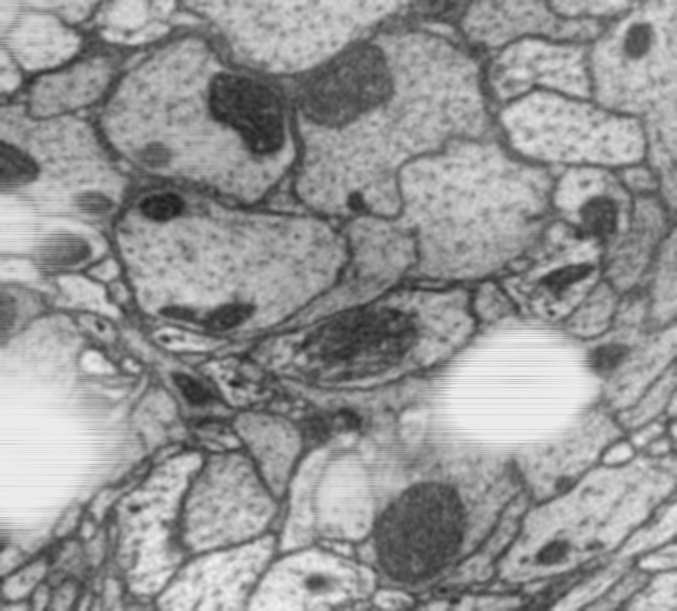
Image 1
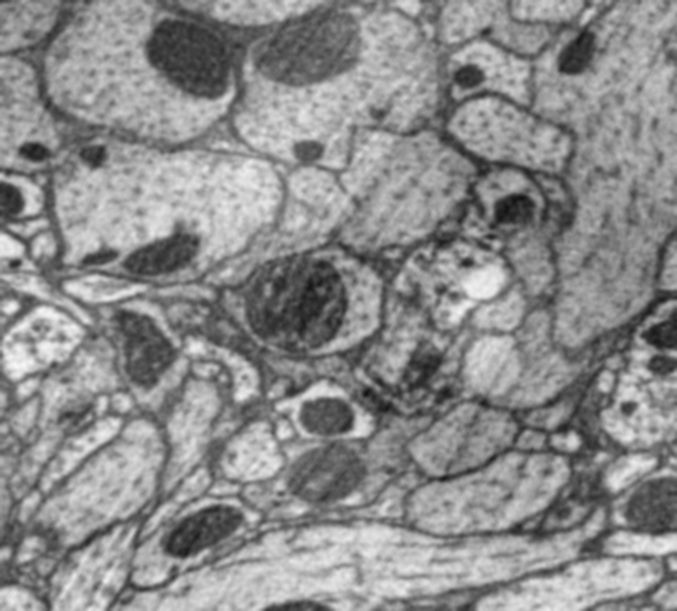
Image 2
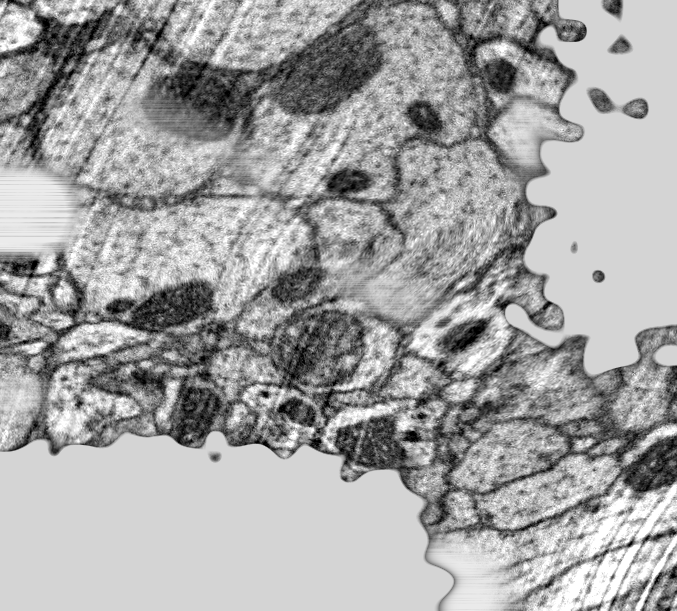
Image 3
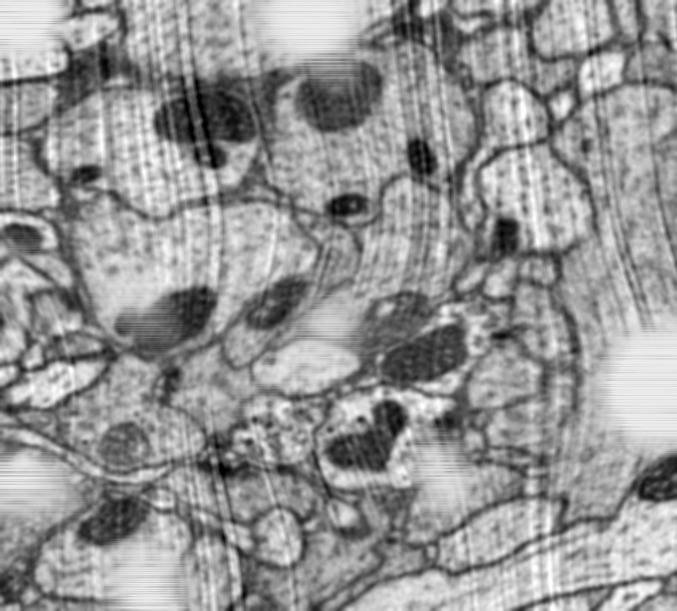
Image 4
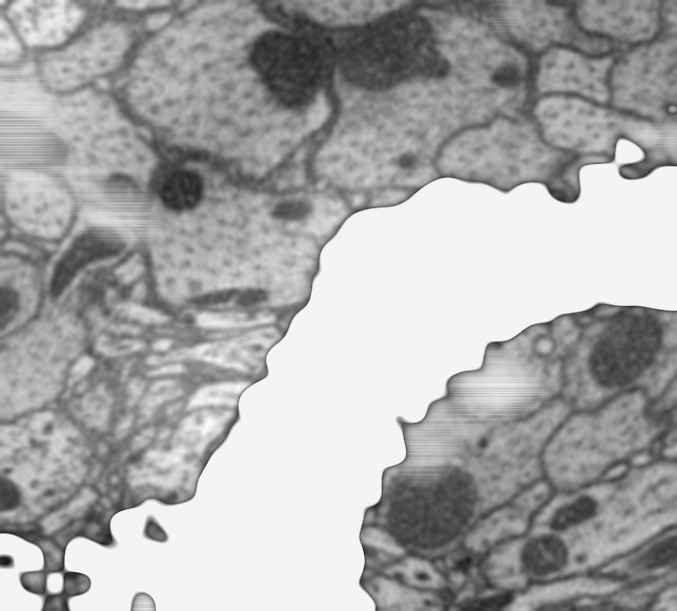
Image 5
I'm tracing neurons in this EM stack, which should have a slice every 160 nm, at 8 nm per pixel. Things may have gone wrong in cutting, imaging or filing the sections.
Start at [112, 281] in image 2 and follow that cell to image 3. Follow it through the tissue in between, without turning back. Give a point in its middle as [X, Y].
[92, 339]

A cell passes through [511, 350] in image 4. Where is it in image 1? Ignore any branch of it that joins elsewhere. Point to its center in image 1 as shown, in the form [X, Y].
[591, 320]

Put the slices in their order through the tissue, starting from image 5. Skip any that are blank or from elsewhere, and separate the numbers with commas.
5, 1, 2, 3, 4

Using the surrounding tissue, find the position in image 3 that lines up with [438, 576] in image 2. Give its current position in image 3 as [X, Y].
[518, 571]

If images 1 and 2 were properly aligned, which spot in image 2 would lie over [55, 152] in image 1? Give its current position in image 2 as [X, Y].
[6, 93]

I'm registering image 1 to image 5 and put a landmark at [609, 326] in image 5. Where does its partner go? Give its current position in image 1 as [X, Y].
[592, 334]

